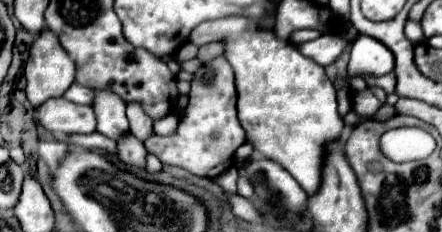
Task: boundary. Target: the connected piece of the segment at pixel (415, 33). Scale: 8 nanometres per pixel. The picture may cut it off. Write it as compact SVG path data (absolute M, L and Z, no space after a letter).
M412 19L406 21L404 33L406 33L406 37L408 37L414 45L420 45L420 43L426 41L426 39L424 39L424 33L422 33L422 29L420 29L420 23L416 23L416 21L412 21Z

